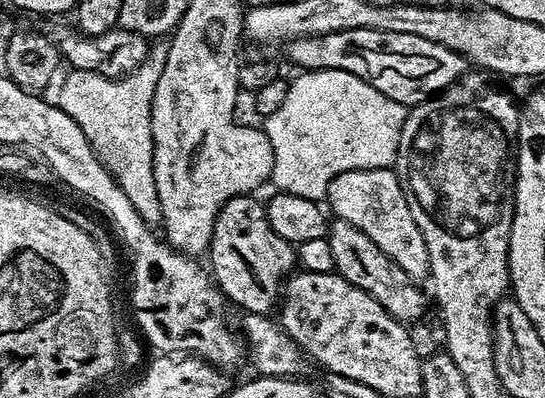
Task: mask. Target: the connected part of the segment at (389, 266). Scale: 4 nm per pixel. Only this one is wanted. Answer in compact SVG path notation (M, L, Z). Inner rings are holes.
M335 218L329 224L328 238L332 245L332 261L337 274L343 275L348 281L352 281L352 285L364 289L364 293L380 301L380 305L384 305L386 312L394 319L413 325L423 318L426 299L428 303L427 292L425 295L418 288L421 286L410 279L408 273L404 273L404 269L400 269L400 265L396 265L396 261L392 261L392 257L388 257L388 253L384 253L380 245L376 245L376 241L368 237L368 233L356 229L356 225L348 225L348 221Z

